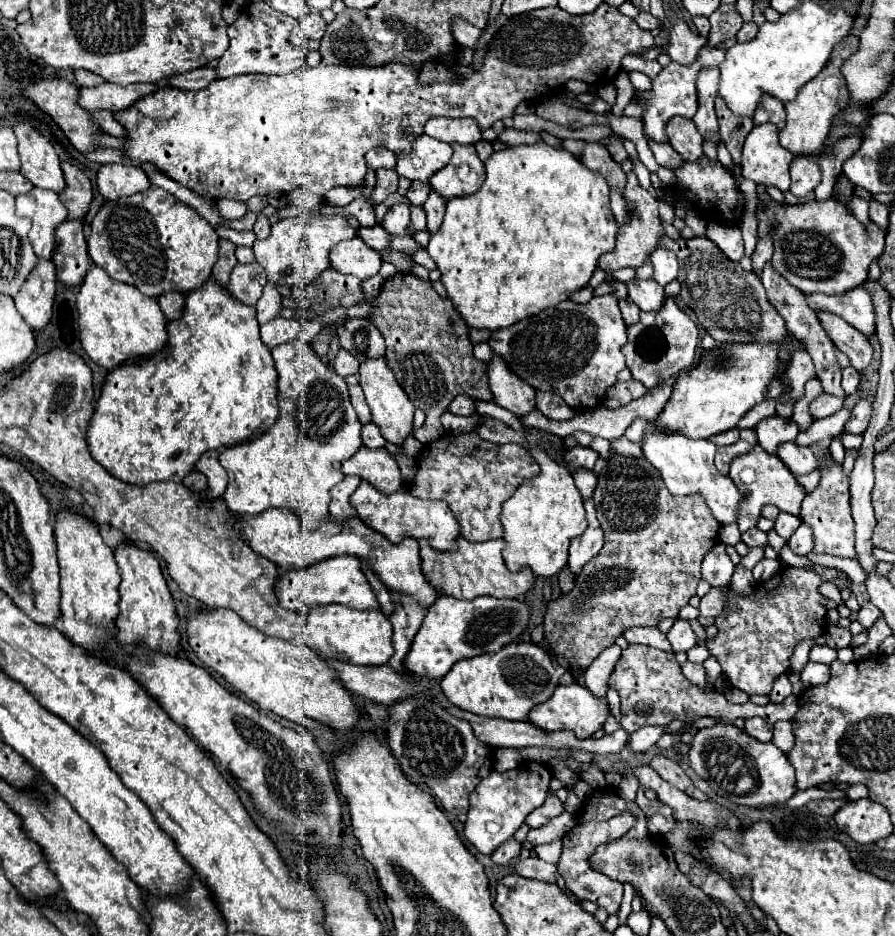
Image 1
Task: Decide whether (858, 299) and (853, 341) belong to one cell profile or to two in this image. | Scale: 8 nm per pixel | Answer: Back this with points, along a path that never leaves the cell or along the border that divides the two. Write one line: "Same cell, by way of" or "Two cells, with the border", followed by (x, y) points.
Two cells, with the border (814, 309), (826, 310), (837, 314), (844, 321), (852, 324), (860, 333), (863, 333), (864, 337), (870, 338)

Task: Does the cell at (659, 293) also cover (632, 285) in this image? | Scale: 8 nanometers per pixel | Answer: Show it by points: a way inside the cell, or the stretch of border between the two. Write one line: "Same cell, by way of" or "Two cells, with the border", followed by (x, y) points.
Same cell, by way of (640, 294)

